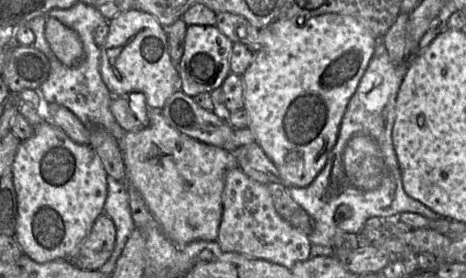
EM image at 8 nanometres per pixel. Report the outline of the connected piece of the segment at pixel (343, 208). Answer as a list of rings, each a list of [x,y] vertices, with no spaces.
[[[377,38],[374,56],[363,74],[343,115],[337,141],[331,150],[324,168],[307,187],[286,186],[290,196],[315,221],[315,228],[308,236],[312,243],[310,256],[333,256],[331,241],[338,232],[359,233],[370,217],[395,218],[402,212],[414,212],[429,219],[441,218],[420,201],[410,197],[403,188],[401,171],[392,141],[395,121],[396,98],[406,74],[409,62],[395,64],[388,53],[383,38]]]

